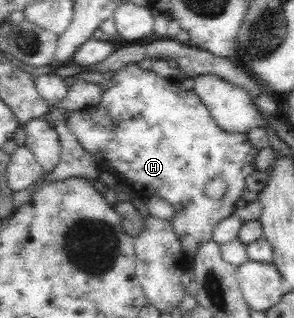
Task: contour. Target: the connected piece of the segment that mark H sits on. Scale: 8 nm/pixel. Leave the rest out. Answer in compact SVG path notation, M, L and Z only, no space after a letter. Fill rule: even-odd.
M137 63L124 65L120 70L114 71L108 81L108 88L103 92L99 103L84 108L83 110L66 110L64 122L77 136L83 149L91 153L91 155L94 155L95 159L101 163L99 164L99 167L103 168L103 172L109 172L115 176L118 184L125 185L133 191L134 194L139 194L144 199L157 195L173 205L176 215L173 222L171 222L171 225L175 231L175 235L177 235L177 240L181 243L183 254L189 260L195 255L195 251L197 251L197 247L199 247L201 243L212 240L212 231L219 224L219 221L227 219L227 217L230 217L236 212L235 205L237 201L241 199L241 192L245 191L245 177L251 175L251 173L255 171L252 161L259 149L253 149L253 146L249 143L247 133L241 135L240 133L225 133L224 131L221 131L211 119L208 109L205 107L204 103L201 103L201 100L197 97L194 90L187 91L185 88L181 87L180 82L168 80L167 78L159 76L156 72L153 72L153 70L142 69ZM211 181L213 181L213 183L215 183L215 181L221 181L221 183L225 185L221 197L209 197L205 192L206 185L211 183Z

